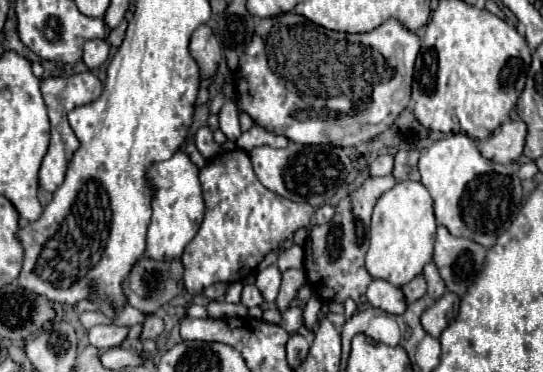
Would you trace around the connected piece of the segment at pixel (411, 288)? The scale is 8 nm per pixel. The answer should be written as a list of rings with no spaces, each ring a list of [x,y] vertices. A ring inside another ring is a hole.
[[[416,275],[410,283],[406,283],[402,287],[402,291],[404,291],[408,303],[414,303],[416,299],[424,297],[424,293],[426,293],[426,281],[424,281],[424,277],[422,275]]]

